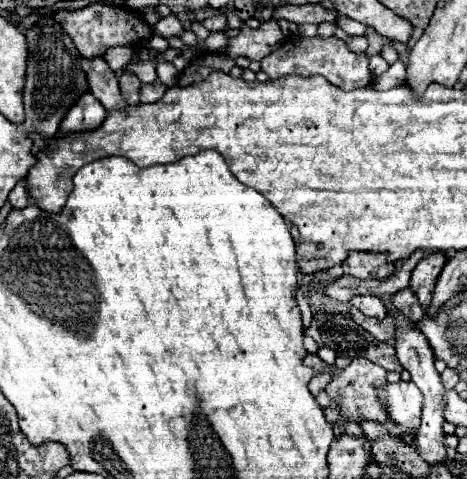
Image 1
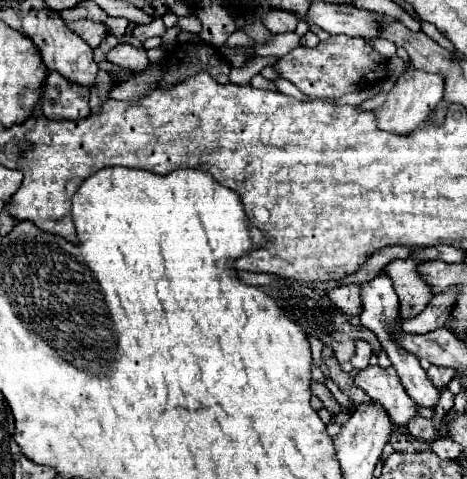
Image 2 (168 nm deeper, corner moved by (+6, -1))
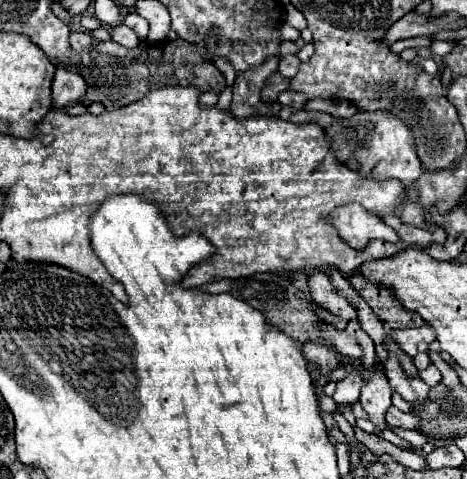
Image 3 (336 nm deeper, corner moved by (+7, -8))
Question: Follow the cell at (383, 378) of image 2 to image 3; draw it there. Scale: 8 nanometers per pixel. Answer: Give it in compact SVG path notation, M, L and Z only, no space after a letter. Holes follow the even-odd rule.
M349 372L343 380L337 382L337 388L335 388L335 394L333 394L333 400L337 404L353 404L359 400L359 390L363 388L365 380L361 376L357 376L355 372Z

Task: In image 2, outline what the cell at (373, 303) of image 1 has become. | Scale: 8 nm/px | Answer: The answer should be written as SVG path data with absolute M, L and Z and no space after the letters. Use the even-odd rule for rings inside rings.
M350 285L350 287L334 287L328 291L328 297L332 299L334 305L338 305L338 309L342 309L342 313L358 317L362 313L362 301L360 301L360 293L358 293L358 285Z

